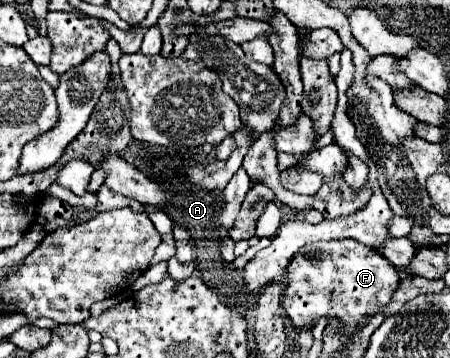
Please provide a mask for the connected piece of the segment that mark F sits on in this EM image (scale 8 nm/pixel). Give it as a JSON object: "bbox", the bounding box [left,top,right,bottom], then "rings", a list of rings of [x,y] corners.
{"bbox":[283,238,399,342],"rings":[[[345,238],[345,240],[329,240],[329,242],[319,242],[313,248],[301,248],[293,260],[287,266],[287,284],[285,284],[285,292],[283,292],[283,308],[287,312],[287,316],[291,318],[291,322],[297,328],[303,326],[313,326],[317,324],[321,318],[327,318],[327,322],[341,322],[343,324],[343,336],[341,342],[347,342],[353,332],[363,330],[363,326],[369,322],[369,318],[381,310],[383,306],[387,306],[391,302],[393,292],[399,286],[399,272],[393,264],[389,264],[389,260],[385,256],[381,256],[381,252],[353,240],[353,238]]]}

